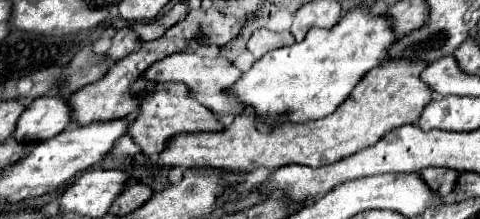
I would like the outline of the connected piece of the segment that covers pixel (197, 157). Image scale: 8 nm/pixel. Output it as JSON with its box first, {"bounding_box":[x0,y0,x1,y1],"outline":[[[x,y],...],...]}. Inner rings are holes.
{"bounding_box":[152,59,432,173],"outline":[[[406,59],[384,61],[382,65],[368,71],[364,79],[360,79],[360,83],[352,89],[348,99],[324,119],[268,127],[256,117],[238,115],[228,127],[216,133],[180,133],[166,143],[166,149],[156,157],[152,167],[212,167],[250,173],[258,167],[274,169],[290,163],[308,167],[336,163],[348,155],[354,155],[356,151],[362,151],[364,147],[374,145],[384,133],[400,125],[414,123],[422,115],[422,109],[432,99],[432,89],[420,79],[420,73],[426,69],[426,65],[428,63],[410,63]]]}

